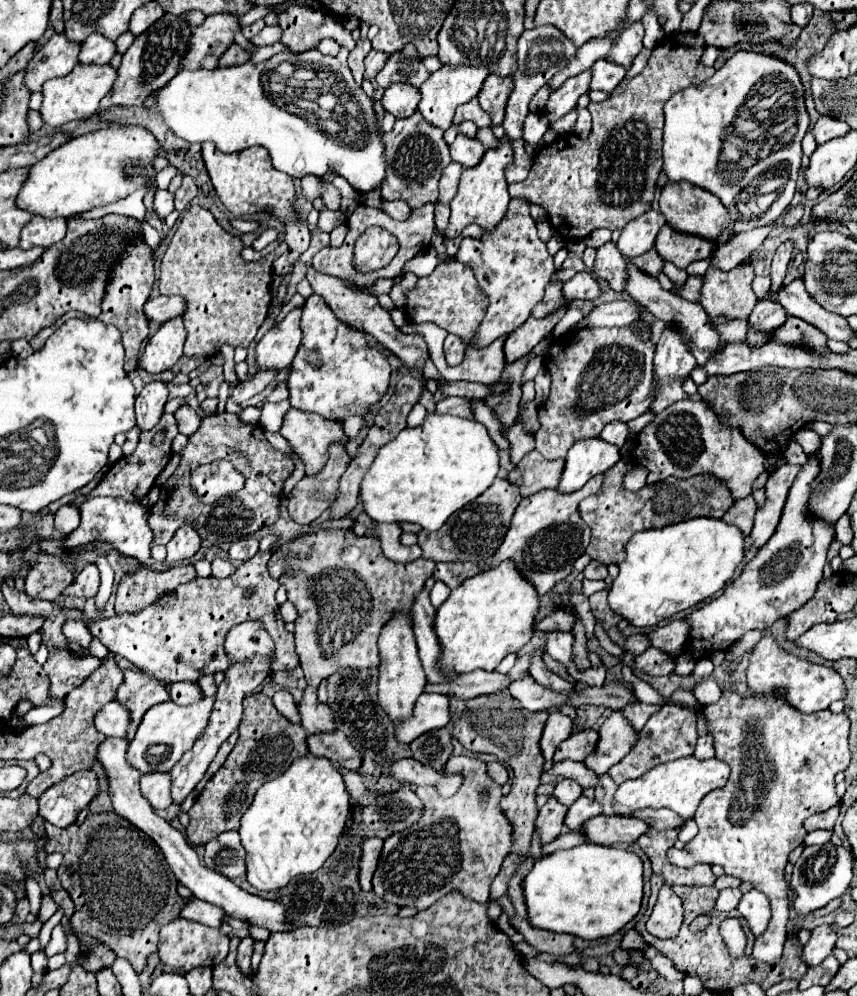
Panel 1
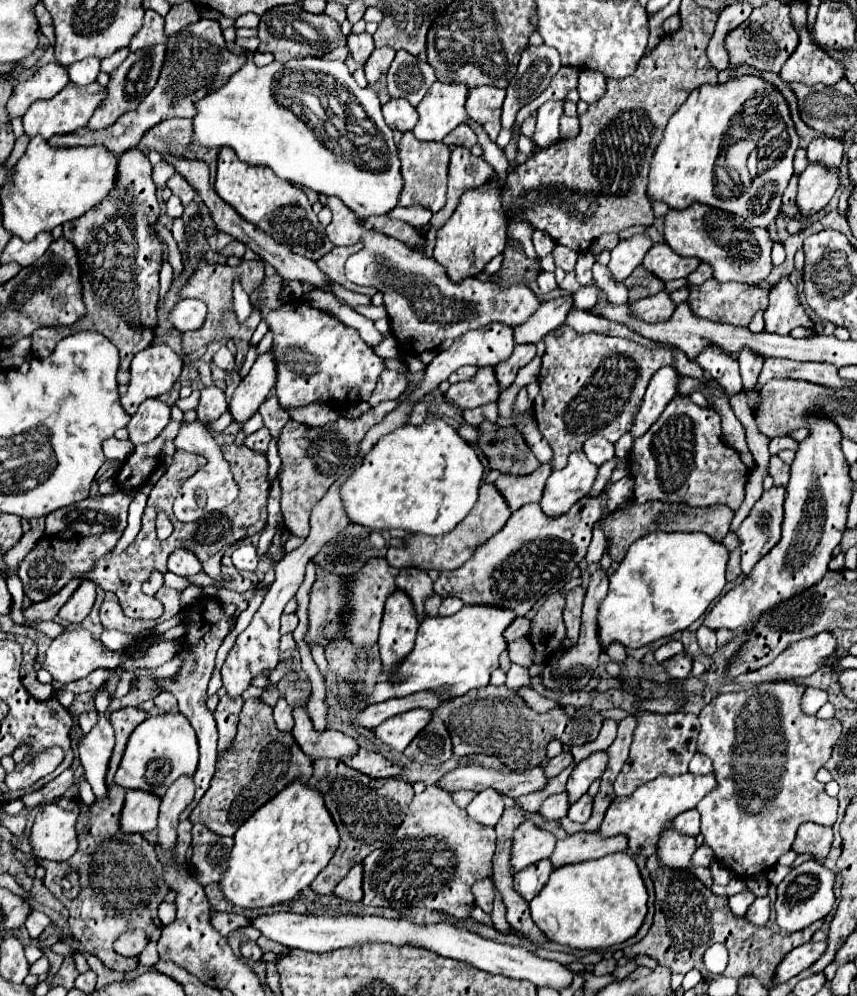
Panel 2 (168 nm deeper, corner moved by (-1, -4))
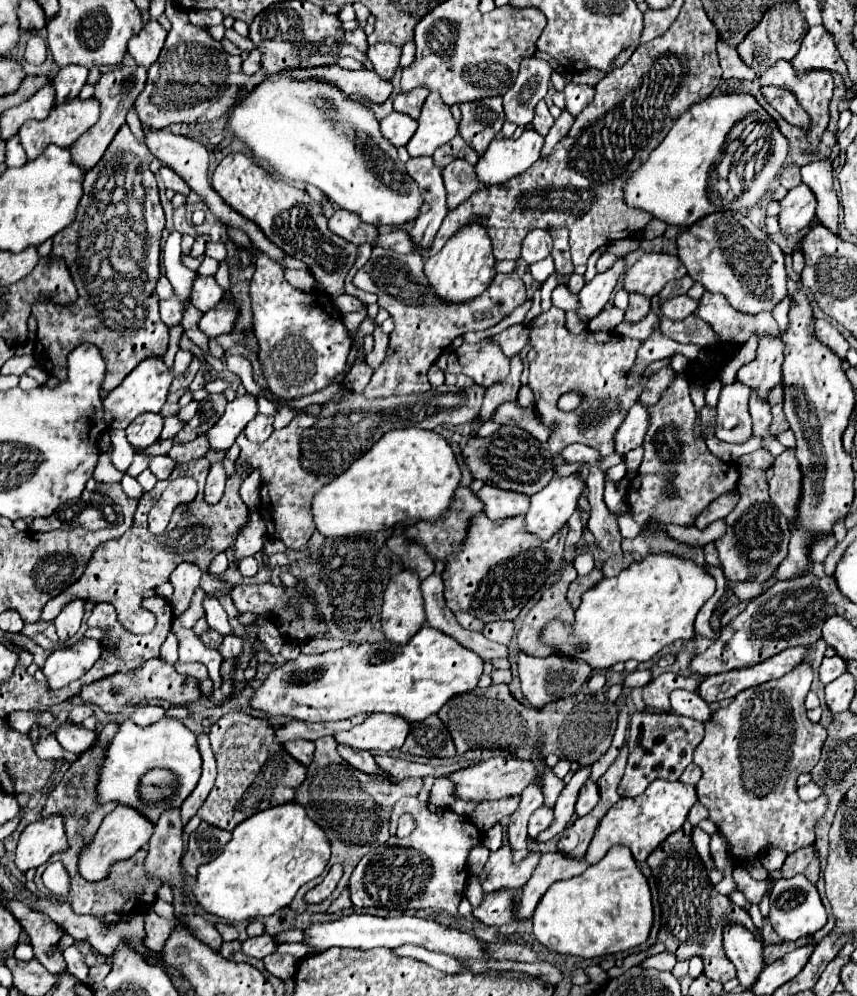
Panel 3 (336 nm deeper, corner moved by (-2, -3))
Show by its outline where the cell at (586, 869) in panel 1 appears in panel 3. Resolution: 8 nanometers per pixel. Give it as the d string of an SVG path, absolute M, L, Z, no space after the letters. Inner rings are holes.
M612 847L602 861L590 865L582 875L552 883L546 895L540 899L532 921L534 921L536 939L544 947L554 949L558 953L578 955L578 957L600 957L606 953L626 951L648 939L652 927L650 887L628 847Z

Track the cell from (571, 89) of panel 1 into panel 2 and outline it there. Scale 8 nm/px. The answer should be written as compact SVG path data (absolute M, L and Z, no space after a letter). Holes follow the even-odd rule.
M545 102L537 110L537 126L535 134L531 136L531 142L537 148L545 148L549 144L555 144L559 140L559 118L563 116L563 102Z

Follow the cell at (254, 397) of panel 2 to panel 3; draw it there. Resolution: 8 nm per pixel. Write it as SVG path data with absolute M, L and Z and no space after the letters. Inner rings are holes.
M244 393L242 397L230 401L226 405L220 421L208 431L208 441L212 449L230 449L240 431L244 431L246 423L258 415L258 403L252 393Z

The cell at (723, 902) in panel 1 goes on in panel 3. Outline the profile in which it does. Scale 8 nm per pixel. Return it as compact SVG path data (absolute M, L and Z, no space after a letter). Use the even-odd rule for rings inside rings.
M738 865L738 867L734 869L732 877L734 877L738 889L744 893L744 897L748 899L750 905L752 905L752 903L760 903L762 895L764 895L766 889L770 887L768 881L756 881L756 879L752 879L750 873L746 871L746 867L742 867L742 865Z

